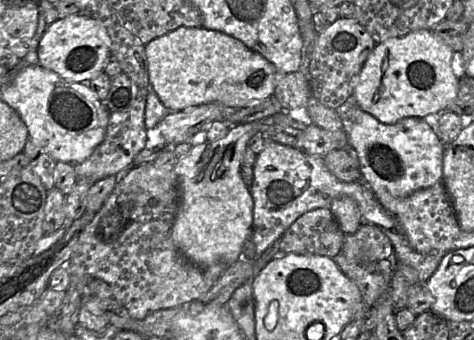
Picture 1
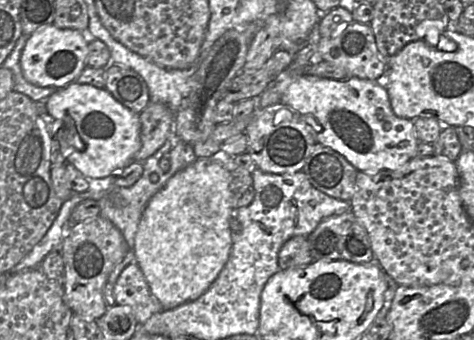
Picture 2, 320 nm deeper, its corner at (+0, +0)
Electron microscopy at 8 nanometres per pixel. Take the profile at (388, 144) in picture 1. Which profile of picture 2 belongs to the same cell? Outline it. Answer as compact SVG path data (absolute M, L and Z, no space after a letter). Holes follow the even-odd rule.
M300 75L281 94L280 103L291 106L304 116L316 131L317 143L341 154L358 171L397 170L417 155L419 140L414 121L394 114L387 89L377 81Z

